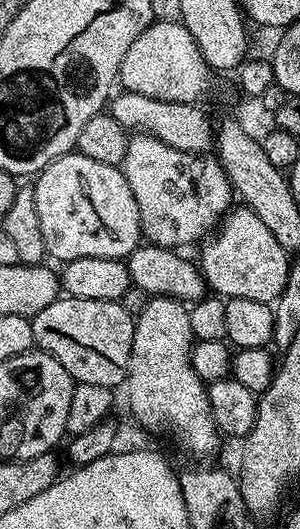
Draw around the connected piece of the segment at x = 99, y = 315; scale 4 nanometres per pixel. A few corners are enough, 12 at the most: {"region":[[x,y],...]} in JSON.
{"region":[[61,296],[30,321],[76,382],[125,385],[136,324]]}

